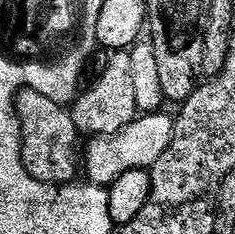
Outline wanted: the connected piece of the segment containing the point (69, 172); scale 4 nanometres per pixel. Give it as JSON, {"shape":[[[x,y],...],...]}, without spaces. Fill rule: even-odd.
{"shape":[[[31,90],[18,91],[16,113],[18,123],[22,125],[22,163],[31,176],[53,186],[73,183],[74,173],[80,170],[80,135],[73,113],[63,103],[48,100],[48,96]]]}

